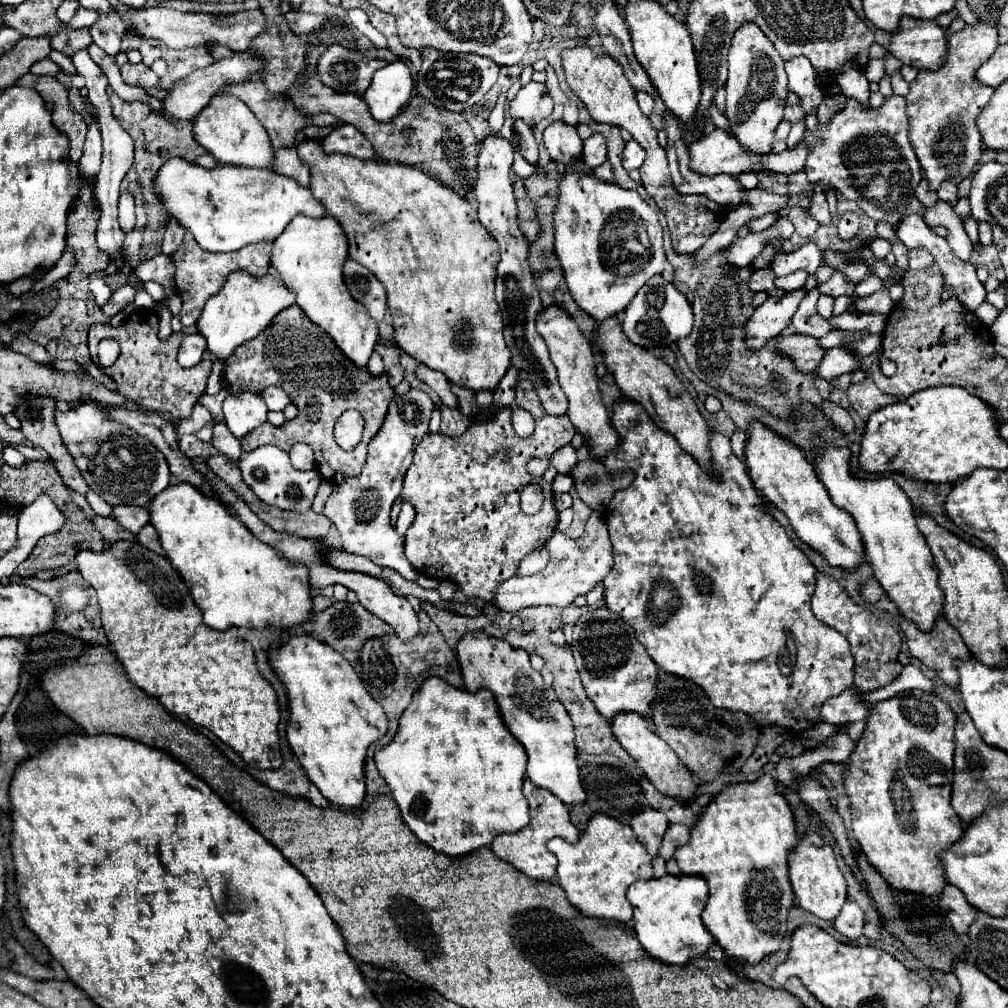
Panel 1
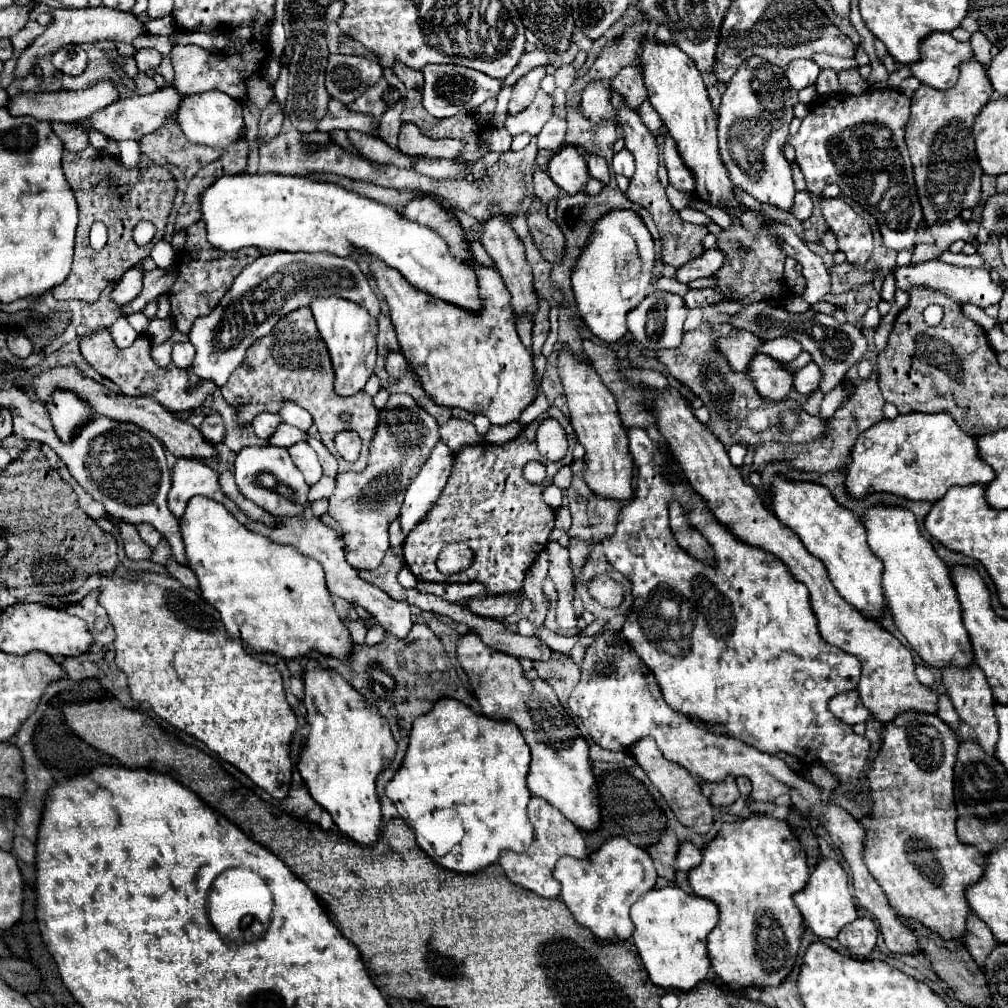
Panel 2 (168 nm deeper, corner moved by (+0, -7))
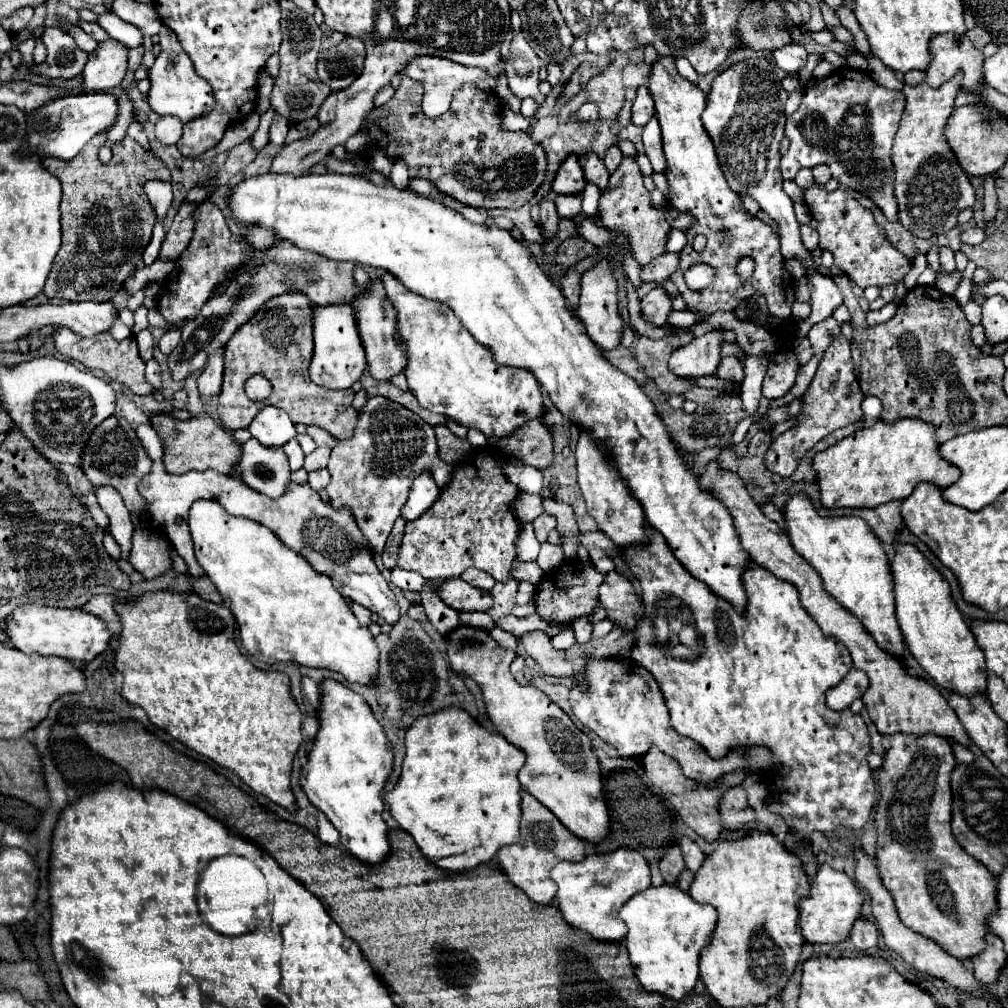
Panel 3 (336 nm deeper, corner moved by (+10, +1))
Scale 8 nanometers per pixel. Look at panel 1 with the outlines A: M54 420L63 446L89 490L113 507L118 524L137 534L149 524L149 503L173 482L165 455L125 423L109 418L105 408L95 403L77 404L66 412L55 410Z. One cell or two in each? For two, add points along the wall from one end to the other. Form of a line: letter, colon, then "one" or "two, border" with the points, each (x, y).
A: two, border (113, 508), (116, 505), (124, 504), (146, 508)

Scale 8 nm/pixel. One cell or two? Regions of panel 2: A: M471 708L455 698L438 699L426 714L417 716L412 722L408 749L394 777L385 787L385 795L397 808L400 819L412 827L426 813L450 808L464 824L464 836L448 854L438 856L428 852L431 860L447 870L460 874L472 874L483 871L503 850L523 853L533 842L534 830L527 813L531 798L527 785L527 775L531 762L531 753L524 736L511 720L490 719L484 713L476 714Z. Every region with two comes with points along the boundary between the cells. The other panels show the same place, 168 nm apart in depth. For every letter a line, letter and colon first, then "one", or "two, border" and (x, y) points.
A: one

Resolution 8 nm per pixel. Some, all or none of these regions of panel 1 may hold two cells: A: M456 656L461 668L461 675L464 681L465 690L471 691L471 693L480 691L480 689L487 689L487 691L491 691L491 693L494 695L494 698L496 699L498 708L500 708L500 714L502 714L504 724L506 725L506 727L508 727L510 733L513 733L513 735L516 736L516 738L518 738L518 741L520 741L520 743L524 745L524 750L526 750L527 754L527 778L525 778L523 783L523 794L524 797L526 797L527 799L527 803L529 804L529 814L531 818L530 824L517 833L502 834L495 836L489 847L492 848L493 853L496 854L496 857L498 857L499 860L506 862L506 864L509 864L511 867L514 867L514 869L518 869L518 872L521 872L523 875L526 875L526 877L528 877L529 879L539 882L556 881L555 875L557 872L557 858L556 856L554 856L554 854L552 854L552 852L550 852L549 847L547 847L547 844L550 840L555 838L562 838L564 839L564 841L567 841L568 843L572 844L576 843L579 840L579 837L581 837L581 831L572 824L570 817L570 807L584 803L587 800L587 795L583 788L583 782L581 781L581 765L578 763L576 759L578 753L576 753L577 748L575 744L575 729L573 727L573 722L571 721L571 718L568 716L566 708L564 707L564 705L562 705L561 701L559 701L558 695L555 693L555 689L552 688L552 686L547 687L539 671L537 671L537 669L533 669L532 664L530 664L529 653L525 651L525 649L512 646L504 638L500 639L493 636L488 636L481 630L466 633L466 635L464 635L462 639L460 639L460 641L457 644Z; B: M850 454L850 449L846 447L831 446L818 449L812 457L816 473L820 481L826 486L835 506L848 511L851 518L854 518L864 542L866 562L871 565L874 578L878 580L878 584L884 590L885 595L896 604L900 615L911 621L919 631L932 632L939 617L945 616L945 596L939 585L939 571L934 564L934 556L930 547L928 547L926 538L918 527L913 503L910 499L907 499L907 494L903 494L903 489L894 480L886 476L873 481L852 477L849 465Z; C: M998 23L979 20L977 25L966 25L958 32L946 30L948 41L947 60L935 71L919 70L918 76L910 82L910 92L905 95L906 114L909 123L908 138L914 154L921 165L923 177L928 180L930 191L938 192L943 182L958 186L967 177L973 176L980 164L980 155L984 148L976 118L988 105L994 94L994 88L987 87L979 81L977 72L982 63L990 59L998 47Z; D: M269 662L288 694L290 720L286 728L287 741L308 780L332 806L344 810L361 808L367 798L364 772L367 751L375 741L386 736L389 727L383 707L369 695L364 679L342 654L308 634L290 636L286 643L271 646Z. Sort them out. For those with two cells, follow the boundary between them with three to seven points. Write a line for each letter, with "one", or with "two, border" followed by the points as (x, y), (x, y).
A: two, border (527, 778), (536, 785), (547, 788), (569, 807)
B: one
C: one
D: one

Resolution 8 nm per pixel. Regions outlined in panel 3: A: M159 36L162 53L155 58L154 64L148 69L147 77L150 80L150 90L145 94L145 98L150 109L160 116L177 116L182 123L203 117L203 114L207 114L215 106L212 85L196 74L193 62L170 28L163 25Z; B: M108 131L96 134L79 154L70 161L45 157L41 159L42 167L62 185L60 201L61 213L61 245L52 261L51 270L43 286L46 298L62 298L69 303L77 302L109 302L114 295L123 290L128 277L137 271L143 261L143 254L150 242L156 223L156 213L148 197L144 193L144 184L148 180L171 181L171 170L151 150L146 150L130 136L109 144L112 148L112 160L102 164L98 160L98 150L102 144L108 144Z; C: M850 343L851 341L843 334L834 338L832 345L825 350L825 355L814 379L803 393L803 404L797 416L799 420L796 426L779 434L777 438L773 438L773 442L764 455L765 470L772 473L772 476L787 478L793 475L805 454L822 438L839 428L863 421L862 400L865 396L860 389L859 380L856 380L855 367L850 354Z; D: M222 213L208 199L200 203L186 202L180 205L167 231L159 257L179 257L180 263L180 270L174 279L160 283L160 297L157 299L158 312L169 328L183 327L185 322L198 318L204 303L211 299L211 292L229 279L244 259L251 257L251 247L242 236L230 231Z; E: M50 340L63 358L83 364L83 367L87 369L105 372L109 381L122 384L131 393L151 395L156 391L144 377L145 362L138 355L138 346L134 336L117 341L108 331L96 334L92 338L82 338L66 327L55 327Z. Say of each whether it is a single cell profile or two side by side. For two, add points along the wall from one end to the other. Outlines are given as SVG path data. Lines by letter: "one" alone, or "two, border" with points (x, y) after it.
A: one
B: one
C: one
D: two, border (199, 203), (192, 215), (194, 228), (191, 239), (180, 254), (180, 257)
E: one

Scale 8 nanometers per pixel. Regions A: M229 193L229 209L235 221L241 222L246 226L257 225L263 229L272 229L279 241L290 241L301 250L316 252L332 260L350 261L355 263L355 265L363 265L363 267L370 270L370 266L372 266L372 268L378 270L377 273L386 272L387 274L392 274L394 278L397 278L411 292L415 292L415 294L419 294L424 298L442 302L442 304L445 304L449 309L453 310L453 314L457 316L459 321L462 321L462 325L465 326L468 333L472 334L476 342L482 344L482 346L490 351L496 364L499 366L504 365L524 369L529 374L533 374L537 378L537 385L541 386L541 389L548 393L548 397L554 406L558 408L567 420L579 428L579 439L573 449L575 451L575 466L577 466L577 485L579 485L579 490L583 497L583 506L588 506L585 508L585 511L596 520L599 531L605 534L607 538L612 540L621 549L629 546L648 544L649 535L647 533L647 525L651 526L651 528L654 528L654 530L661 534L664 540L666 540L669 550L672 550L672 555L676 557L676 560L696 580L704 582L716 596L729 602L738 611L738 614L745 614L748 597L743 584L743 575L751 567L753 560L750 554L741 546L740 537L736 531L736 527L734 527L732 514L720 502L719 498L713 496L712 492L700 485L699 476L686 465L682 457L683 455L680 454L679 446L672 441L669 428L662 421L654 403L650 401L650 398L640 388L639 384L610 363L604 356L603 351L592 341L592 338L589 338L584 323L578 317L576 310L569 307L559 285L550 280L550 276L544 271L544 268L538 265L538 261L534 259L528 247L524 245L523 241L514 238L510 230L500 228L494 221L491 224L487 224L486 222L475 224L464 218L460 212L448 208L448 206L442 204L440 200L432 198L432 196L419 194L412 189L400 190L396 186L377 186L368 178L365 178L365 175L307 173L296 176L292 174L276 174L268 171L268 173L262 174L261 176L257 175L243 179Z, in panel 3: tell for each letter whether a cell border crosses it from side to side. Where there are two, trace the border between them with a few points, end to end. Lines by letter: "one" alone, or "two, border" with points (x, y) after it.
A: two, border (579, 431), (585, 431), (614, 466), (629, 494), (641, 507), (647, 524)

